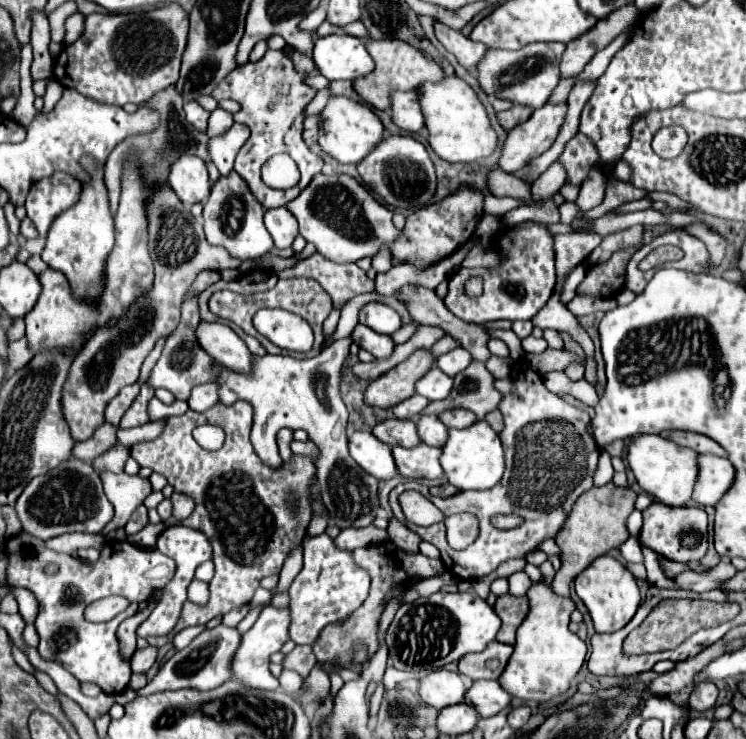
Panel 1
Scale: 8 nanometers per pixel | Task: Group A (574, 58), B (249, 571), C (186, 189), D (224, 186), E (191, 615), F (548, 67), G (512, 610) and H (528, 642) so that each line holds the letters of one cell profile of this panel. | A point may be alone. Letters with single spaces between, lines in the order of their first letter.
A
B E
C
D
F
G
H

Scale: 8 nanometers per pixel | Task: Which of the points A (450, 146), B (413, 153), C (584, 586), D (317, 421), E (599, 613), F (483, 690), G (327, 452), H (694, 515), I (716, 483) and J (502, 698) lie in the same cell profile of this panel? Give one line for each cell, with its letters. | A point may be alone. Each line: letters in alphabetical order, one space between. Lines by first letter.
A
B
C E
D G
F J
H
I

